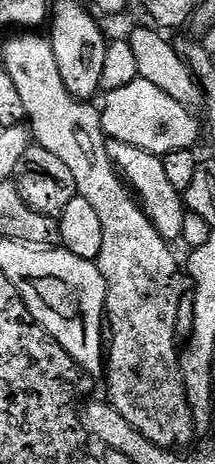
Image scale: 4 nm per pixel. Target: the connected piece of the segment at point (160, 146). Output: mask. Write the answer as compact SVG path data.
M138 77L124 88L107 93L104 99L106 103L101 103L100 113L107 139L124 140L124 144L136 144L136 148L159 156L197 147L199 119L197 122L190 115L191 107L172 100L156 84L148 84L148 80Z

